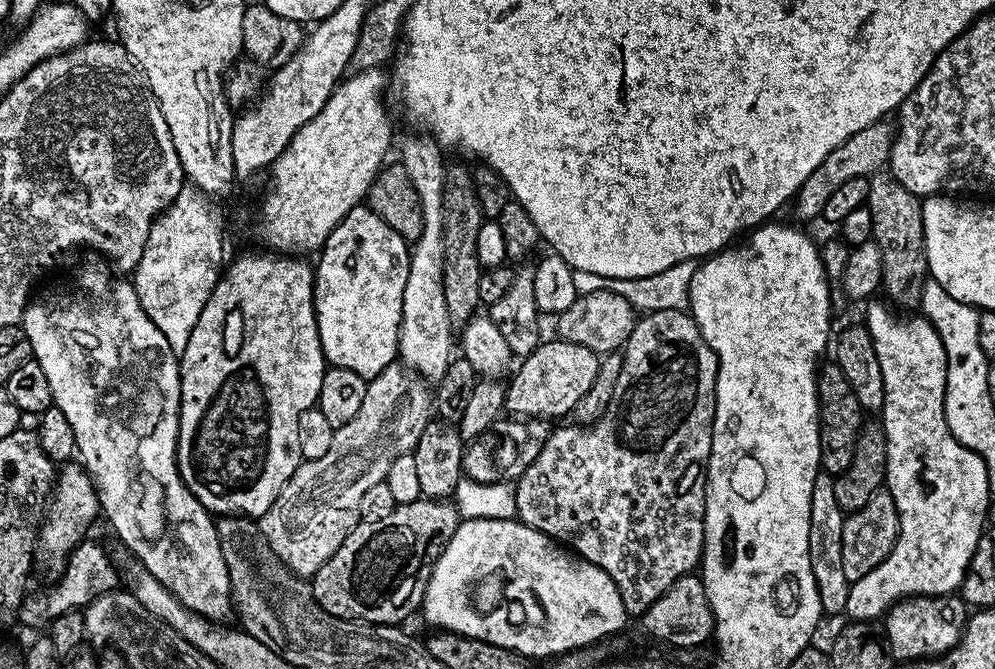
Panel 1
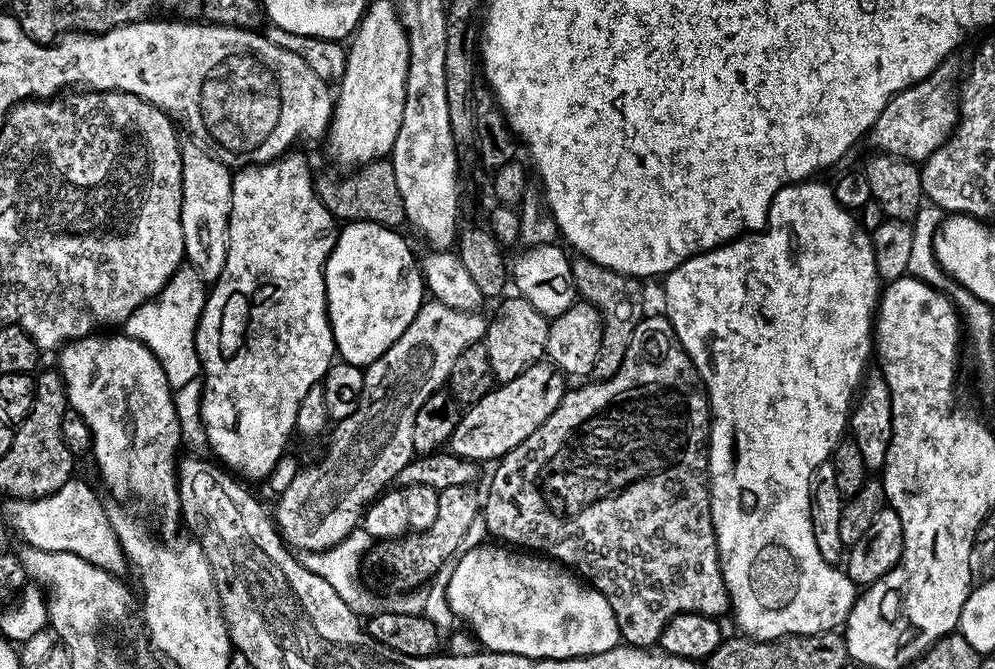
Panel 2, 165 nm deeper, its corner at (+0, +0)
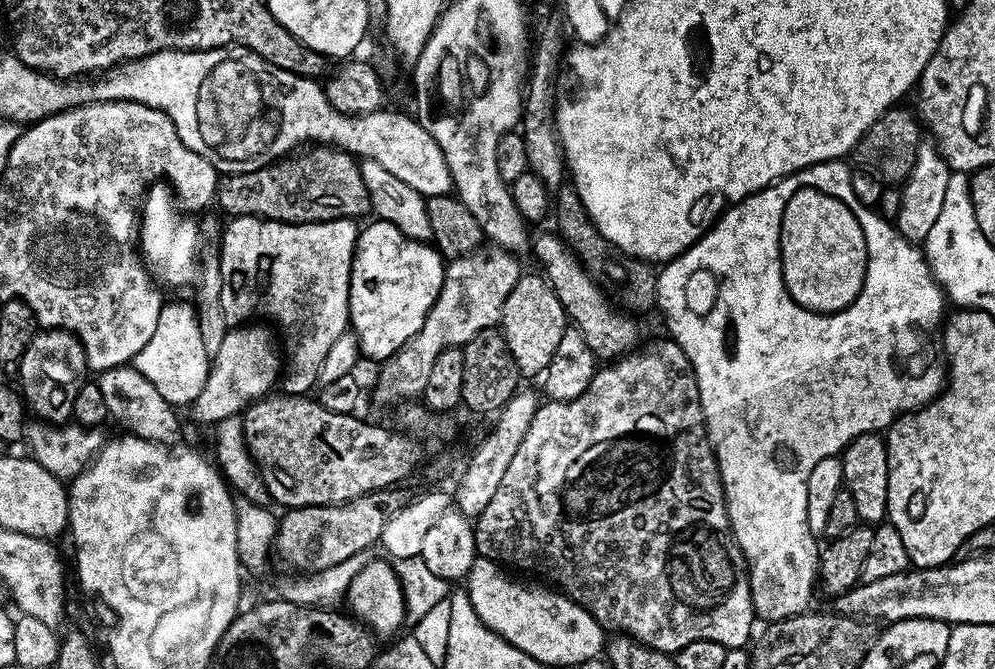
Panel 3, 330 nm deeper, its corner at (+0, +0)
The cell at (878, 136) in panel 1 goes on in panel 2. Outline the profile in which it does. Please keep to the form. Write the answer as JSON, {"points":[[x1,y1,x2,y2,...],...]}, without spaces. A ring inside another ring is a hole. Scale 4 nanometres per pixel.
{"points":[[952,58,943,60,926,79,917,84,909,84,892,97,892,101,882,110,882,114,866,133,866,140,876,147,877,153,923,162,949,140,956,131,956,121,960,118,958,77,961,72,954,61]]}

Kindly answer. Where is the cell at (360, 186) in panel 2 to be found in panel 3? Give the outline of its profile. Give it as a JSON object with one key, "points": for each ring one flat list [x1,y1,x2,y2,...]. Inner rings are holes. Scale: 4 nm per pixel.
{"points":[[312,146,307,150,296,150,291,154,279,159,274,164,267,164,253,172,234,172,225,175,223,179,216,185,215,203,220,204,220,208,224,212,228,212,229,217,233,216,260,216,264,220,280,220,284,224,314,224,322,220,352,220,356,216,369,215,372,203,370,202,370,194,366,190,366,182,362,182,362,174,360,173,359,163,349,153,340,151,339,148,331,146]]}

